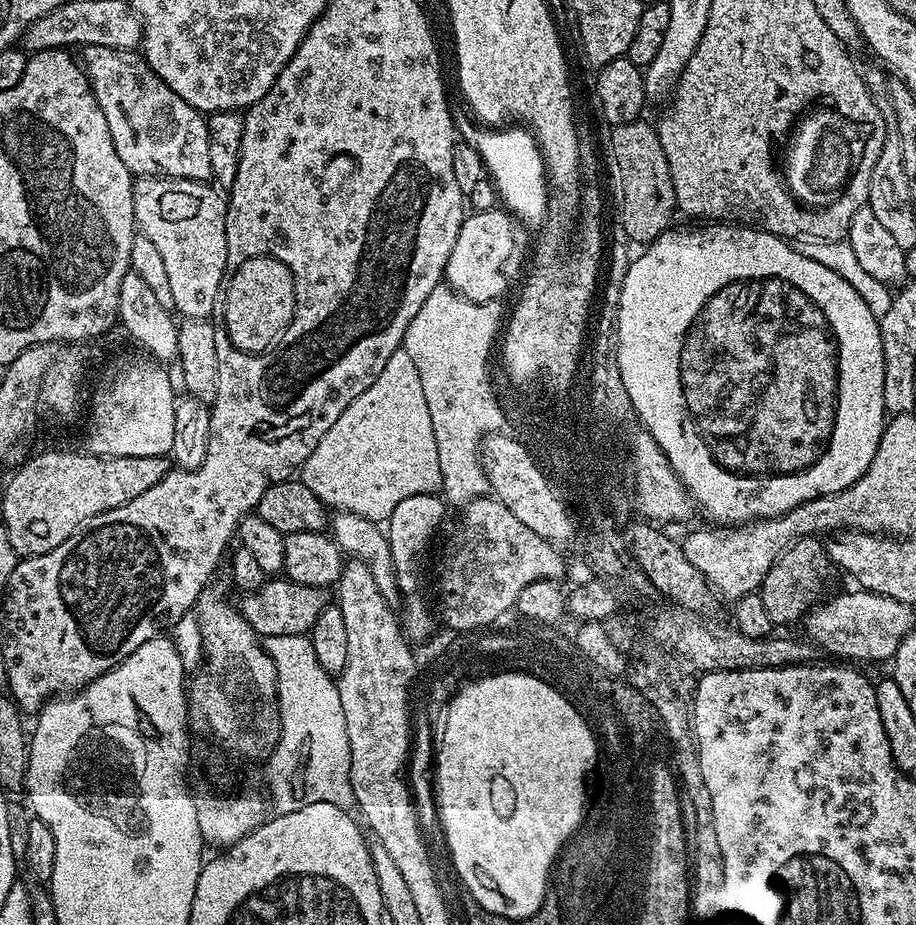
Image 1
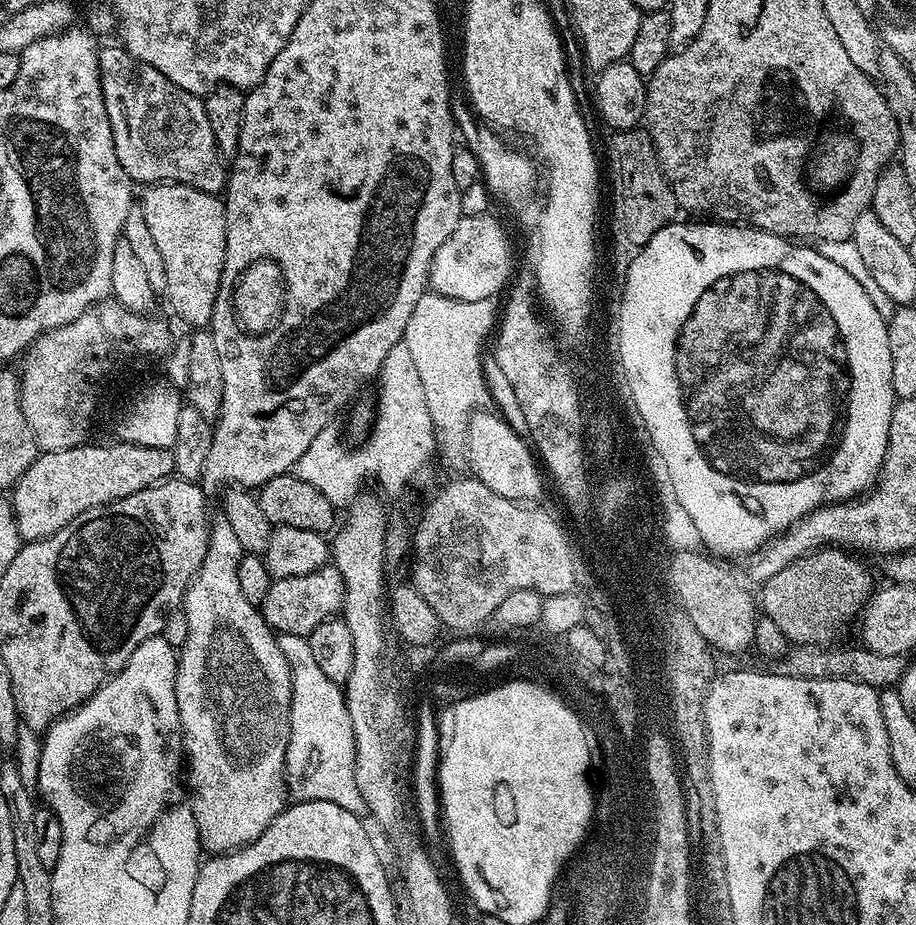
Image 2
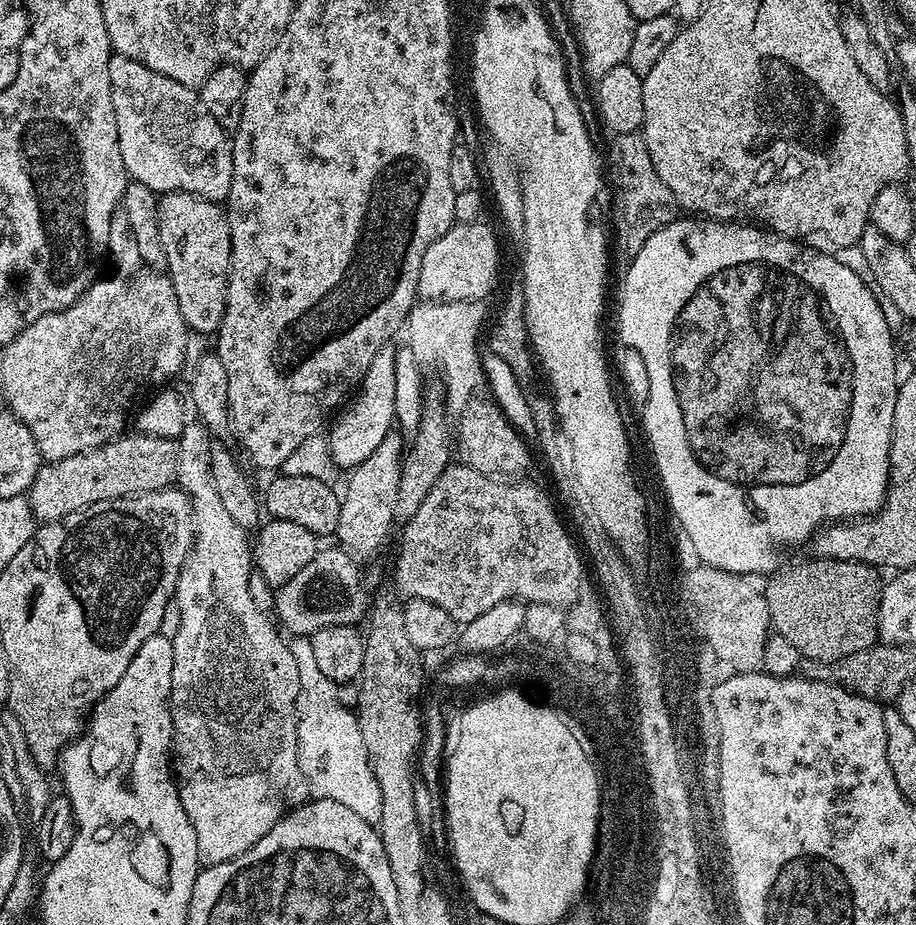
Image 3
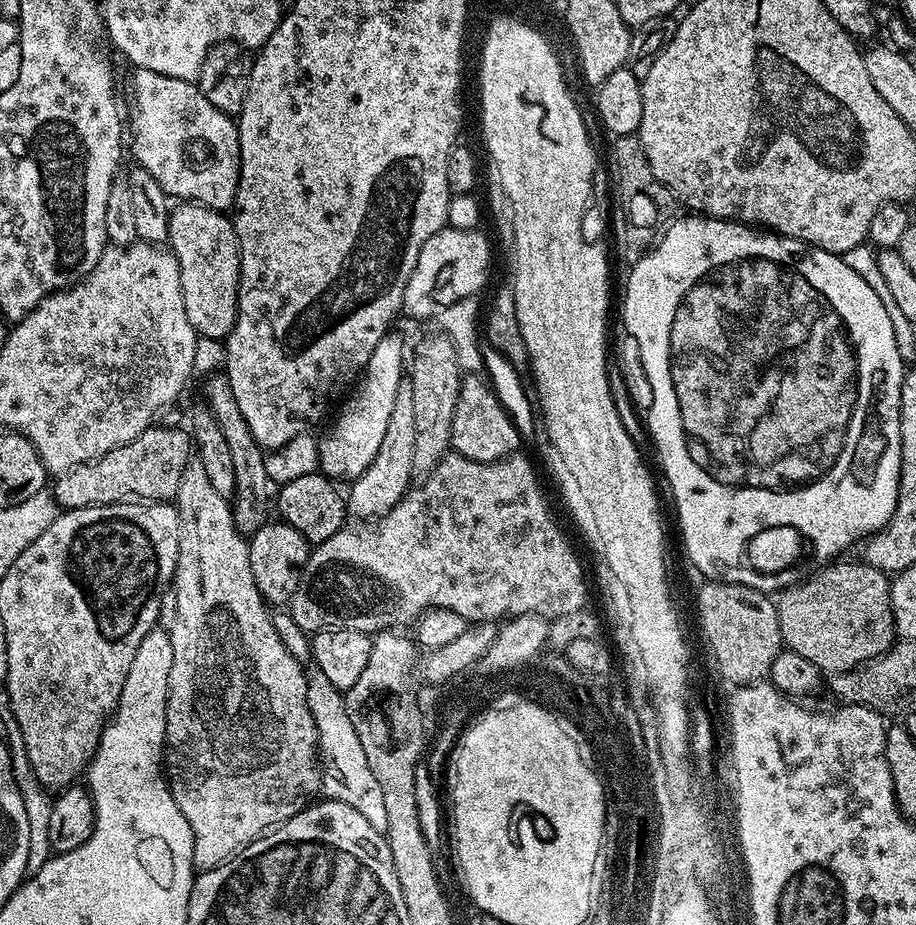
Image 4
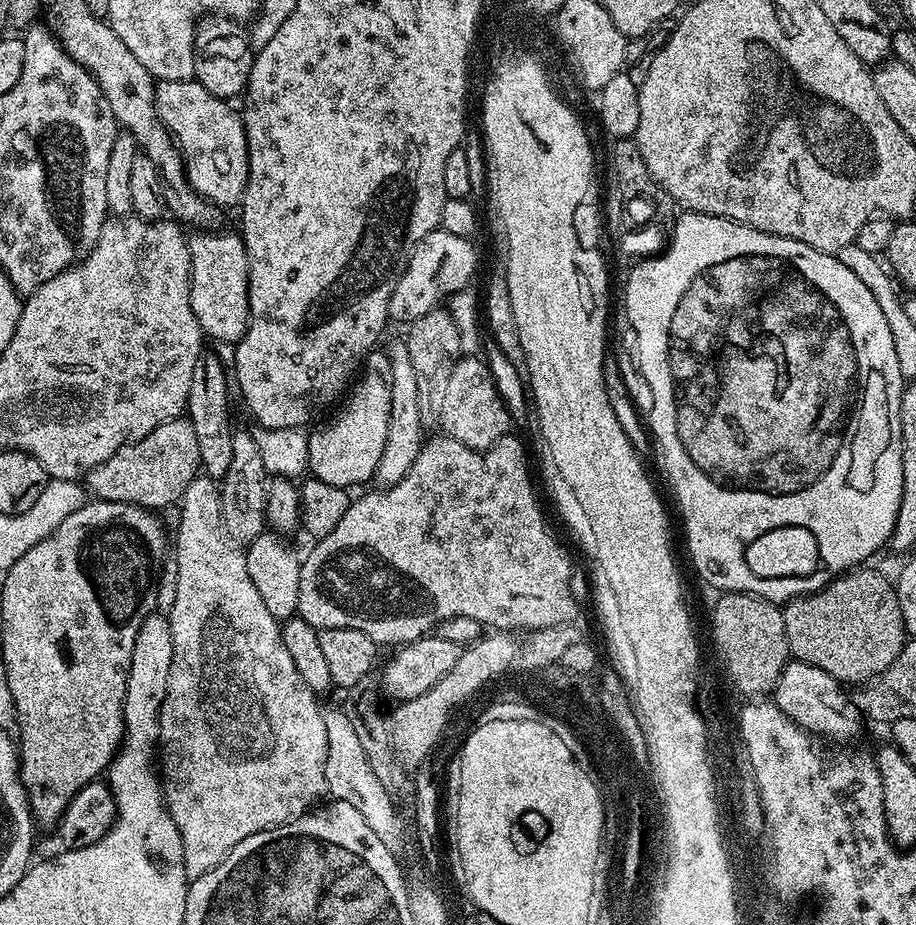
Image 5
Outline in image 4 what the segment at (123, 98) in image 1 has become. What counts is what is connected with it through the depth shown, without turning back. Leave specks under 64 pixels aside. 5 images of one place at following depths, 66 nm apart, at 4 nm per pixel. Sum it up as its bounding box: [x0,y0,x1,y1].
[130,69,240,213]

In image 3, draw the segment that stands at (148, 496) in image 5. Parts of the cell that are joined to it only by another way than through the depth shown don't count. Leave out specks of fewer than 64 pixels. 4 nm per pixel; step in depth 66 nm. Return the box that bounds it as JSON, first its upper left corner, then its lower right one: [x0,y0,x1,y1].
[26,434,178,522]

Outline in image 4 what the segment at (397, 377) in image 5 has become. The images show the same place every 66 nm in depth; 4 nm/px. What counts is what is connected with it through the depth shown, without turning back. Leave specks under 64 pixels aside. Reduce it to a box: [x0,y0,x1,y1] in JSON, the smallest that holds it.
[346,378,414,518]

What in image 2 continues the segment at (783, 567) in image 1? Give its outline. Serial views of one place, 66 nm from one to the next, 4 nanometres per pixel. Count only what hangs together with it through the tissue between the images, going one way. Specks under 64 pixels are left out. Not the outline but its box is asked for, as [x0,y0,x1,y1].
[758,546,874,646]

